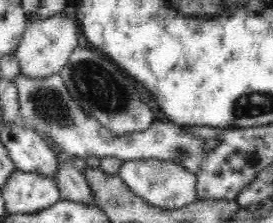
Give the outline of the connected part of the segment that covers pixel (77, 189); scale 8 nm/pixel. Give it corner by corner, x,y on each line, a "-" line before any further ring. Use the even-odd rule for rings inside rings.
46,140
49,146
56,152
57,155
57,176
55,176
54,182
57,184
60,191
60,199
73,200
83,203
89,203
89,205
96,205
93,198
93,191
87,183
84,174
77,170
73,164
69,162
69,158
62,154
61,150
57,150
57,147
53,146
53,143

